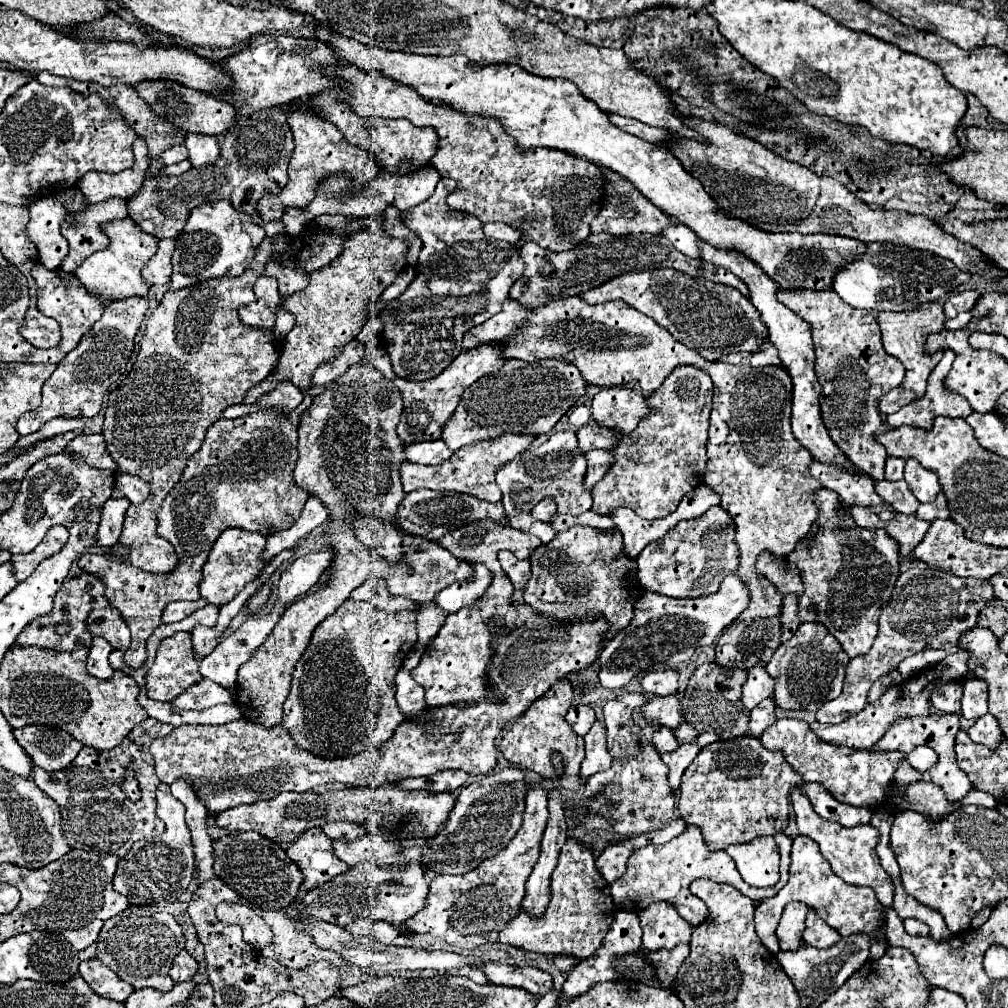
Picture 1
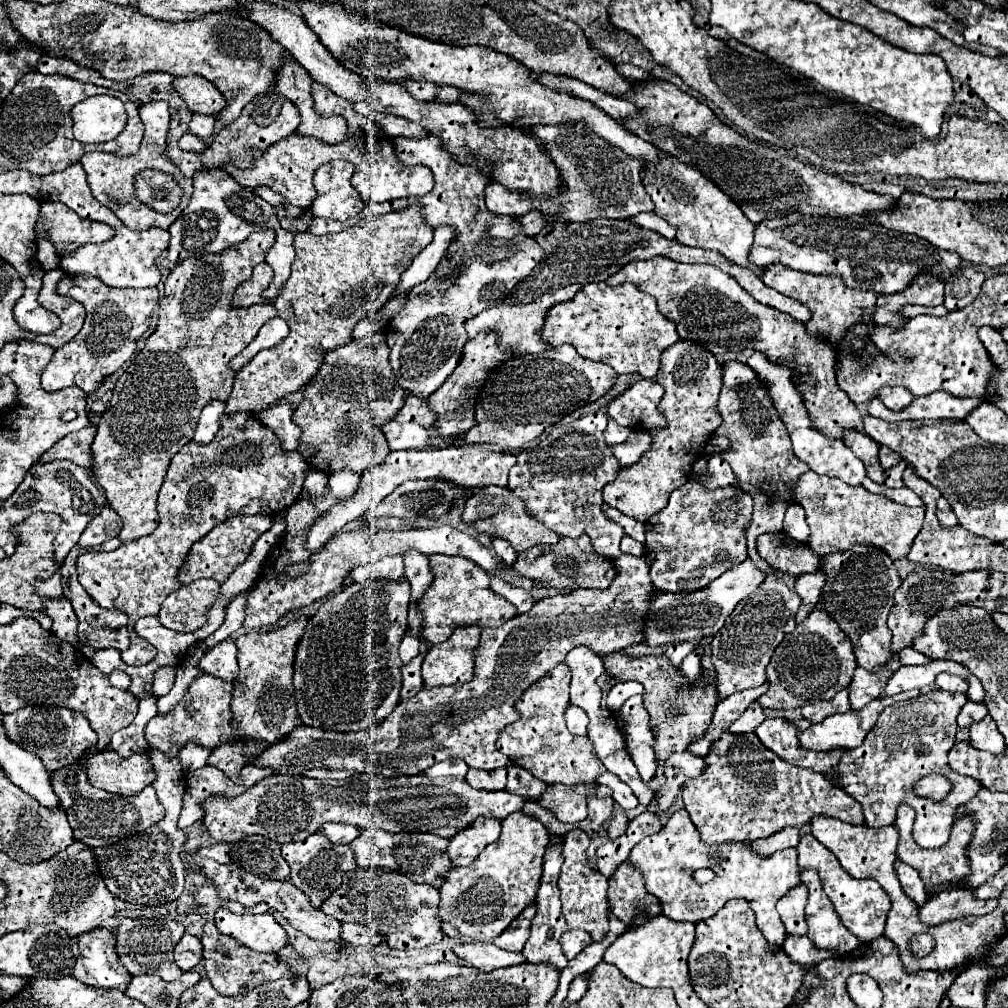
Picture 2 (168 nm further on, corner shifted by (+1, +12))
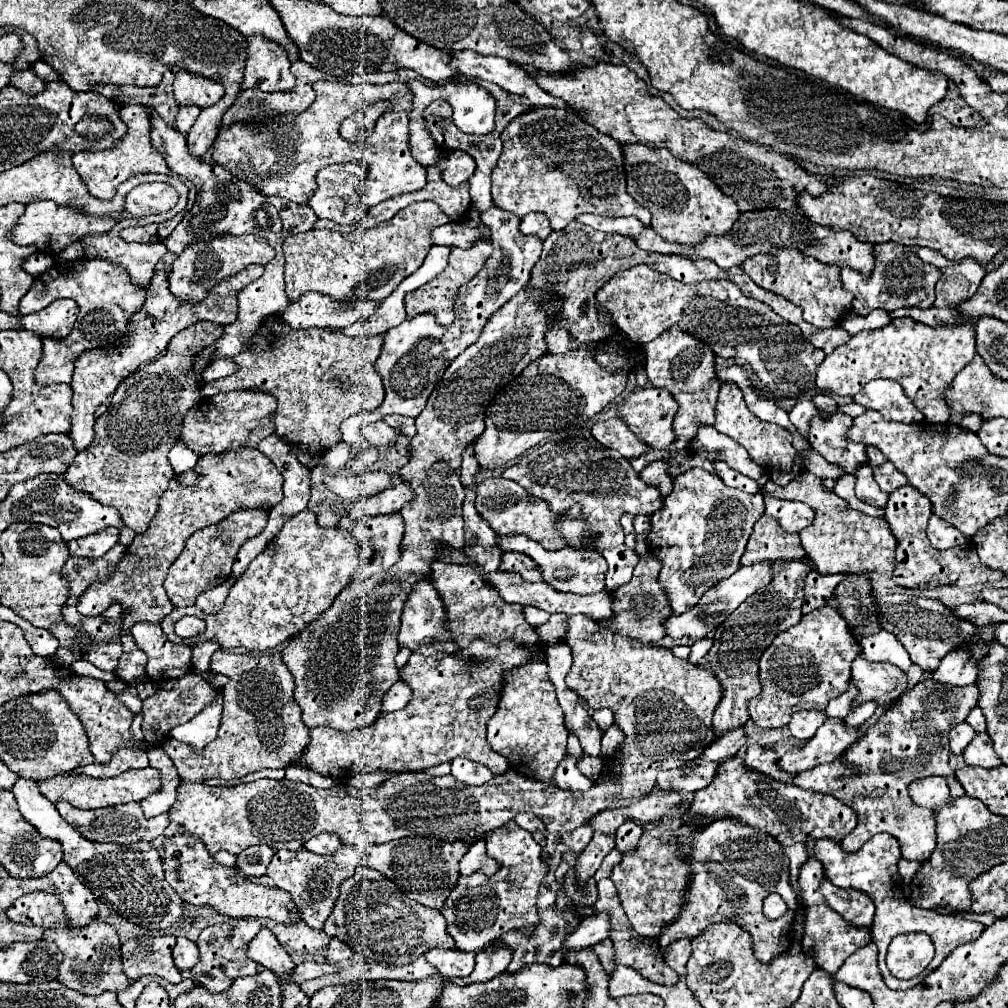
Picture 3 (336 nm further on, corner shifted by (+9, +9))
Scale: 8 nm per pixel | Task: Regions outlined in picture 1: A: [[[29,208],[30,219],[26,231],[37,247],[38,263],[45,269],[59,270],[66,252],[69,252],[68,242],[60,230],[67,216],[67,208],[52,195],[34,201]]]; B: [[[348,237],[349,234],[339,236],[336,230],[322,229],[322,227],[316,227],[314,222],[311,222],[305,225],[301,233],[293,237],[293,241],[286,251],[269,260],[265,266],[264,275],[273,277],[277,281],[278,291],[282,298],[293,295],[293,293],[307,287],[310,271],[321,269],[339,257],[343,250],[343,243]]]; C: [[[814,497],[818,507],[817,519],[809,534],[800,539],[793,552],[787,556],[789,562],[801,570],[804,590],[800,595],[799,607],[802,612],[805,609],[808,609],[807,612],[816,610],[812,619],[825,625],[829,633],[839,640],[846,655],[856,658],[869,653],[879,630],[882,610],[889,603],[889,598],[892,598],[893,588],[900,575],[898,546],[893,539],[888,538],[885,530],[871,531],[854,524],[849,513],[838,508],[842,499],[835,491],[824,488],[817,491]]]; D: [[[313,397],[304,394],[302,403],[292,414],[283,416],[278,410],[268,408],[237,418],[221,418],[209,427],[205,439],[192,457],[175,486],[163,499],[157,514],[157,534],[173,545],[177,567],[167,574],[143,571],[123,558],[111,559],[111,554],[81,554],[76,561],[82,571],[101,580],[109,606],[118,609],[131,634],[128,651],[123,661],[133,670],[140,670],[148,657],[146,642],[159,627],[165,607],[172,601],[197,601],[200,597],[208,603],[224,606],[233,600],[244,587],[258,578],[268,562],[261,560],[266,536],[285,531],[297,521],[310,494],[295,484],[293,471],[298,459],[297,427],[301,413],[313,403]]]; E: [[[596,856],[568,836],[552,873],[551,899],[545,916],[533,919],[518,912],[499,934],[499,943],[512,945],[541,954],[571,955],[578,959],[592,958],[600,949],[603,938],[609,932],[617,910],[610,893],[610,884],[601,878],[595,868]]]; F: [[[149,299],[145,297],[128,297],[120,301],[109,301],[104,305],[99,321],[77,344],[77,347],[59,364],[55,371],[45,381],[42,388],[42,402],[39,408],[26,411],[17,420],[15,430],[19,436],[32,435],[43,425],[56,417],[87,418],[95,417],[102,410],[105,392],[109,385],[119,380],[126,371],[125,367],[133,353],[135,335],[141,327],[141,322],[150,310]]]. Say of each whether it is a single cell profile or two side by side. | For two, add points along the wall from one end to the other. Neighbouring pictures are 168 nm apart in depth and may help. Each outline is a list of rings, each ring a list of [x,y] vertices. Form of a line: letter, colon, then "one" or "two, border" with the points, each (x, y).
A: one
B: one
C: one
D: two, border (265, 536), (243, 528), (227, 528), (214, 541), (202, 564), (198, 583), (201, 596)
E: one
F: one

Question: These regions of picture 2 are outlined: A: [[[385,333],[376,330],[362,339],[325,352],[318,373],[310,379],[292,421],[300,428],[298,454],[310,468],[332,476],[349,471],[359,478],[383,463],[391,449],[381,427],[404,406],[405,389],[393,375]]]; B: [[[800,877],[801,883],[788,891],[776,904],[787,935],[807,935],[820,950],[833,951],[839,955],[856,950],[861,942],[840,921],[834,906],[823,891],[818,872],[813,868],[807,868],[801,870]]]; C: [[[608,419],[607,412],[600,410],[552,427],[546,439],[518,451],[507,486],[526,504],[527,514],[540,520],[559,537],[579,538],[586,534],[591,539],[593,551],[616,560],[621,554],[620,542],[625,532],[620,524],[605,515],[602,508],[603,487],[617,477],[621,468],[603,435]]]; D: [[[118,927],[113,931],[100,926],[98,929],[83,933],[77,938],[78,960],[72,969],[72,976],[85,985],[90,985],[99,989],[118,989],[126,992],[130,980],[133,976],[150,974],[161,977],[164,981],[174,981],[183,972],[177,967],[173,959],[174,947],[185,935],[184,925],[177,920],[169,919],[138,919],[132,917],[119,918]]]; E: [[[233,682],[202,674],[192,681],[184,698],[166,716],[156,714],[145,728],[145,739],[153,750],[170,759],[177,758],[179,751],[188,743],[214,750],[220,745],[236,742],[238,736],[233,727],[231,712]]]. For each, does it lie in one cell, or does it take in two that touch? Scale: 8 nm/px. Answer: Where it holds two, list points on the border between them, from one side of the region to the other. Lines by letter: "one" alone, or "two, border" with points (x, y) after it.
A: one
B: two, border (801, 881), (808, 892), (804, 908), (805, 934)
C: one
D: two, border (113, 931), (114, 950), (121, 964), (133, 975)
E: one

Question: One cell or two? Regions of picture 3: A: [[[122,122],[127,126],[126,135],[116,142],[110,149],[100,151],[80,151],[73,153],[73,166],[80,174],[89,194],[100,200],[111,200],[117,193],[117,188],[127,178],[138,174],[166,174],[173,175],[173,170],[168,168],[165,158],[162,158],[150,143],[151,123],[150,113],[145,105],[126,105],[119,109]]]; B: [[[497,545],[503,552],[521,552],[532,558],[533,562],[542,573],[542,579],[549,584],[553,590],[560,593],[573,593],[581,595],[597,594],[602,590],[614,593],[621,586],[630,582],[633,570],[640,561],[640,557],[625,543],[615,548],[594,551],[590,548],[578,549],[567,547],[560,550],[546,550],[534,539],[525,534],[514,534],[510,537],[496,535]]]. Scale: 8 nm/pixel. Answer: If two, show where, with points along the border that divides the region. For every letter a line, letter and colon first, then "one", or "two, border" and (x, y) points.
A: one
B: two, border (601, 552), (607, 564), (604, 576), (606, 588)

